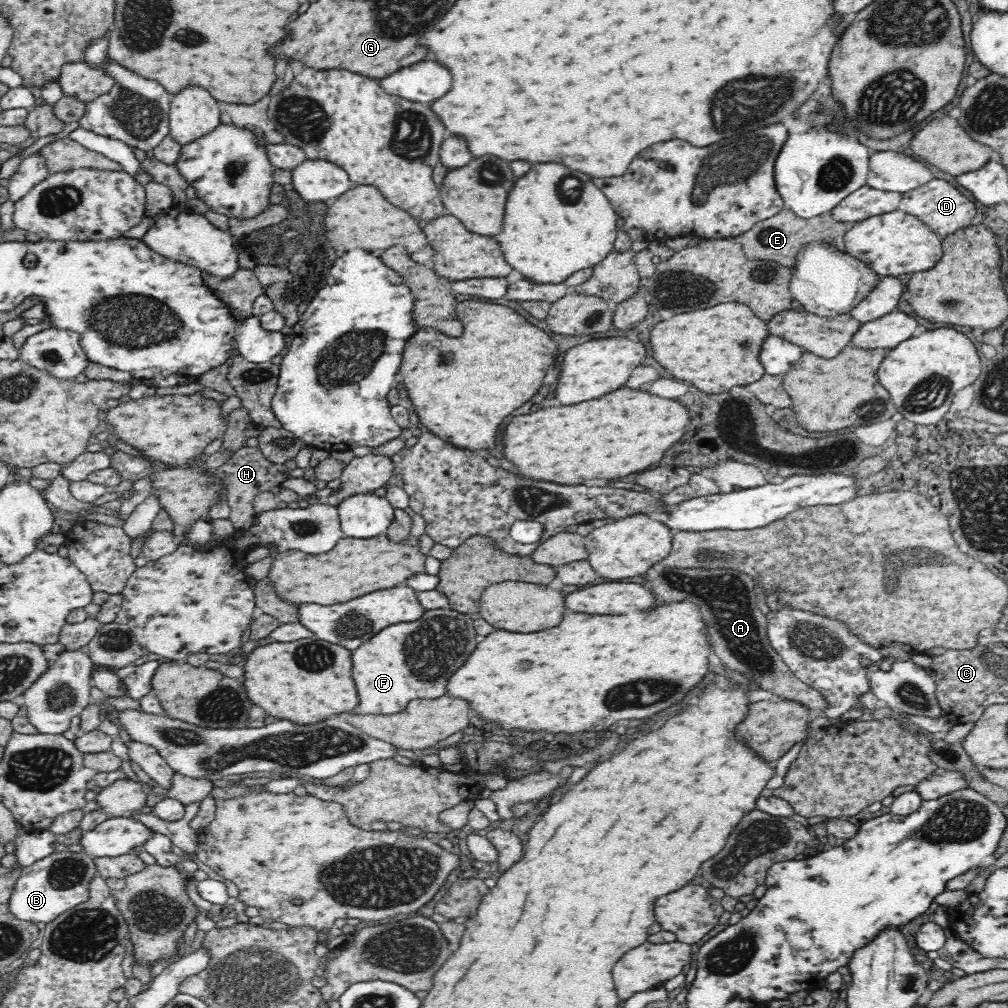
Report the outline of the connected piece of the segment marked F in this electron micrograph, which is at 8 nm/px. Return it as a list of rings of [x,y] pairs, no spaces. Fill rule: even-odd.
[[[434,609],[427,610],[425,613],[415,620],[414,622],[399,622],[384,628],[384,630],[378,631],[368,642],[363,642],[357,649],[354,649],[354,654],[352,655],[352,678],[354,679],[354,684],[358,693],[359,703],[357,707],[350,713],[354,715],[367,715],[367,714],[396,714],[406,710],[408,703],[414,699],[433,699],[438,698],[438,696],[444,696],[446,694],[446,684],[450,680],[450,674],[454,674],[454,670],[458,670],[458,666],[462,666],[462,662],[466,662],[466,658],[472,654],[472,650],[476,648],[476,632],[474,632],[474,626],[472,626],[472,620],[470,616],[462,614],[461,612],[448,609]]]

